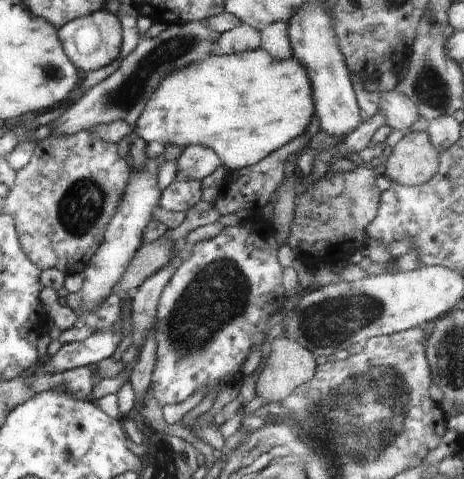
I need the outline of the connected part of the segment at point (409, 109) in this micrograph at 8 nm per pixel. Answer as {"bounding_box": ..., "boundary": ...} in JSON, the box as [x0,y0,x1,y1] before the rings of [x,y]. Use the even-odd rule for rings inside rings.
{"bounding_box":[378,89,422,130],"boundary":[[[396,89],[379,92],[379,95],[378,112],[386,118],[386,125],[390,128],[407,130],[422,118],[414,101],[398,94]]]}

